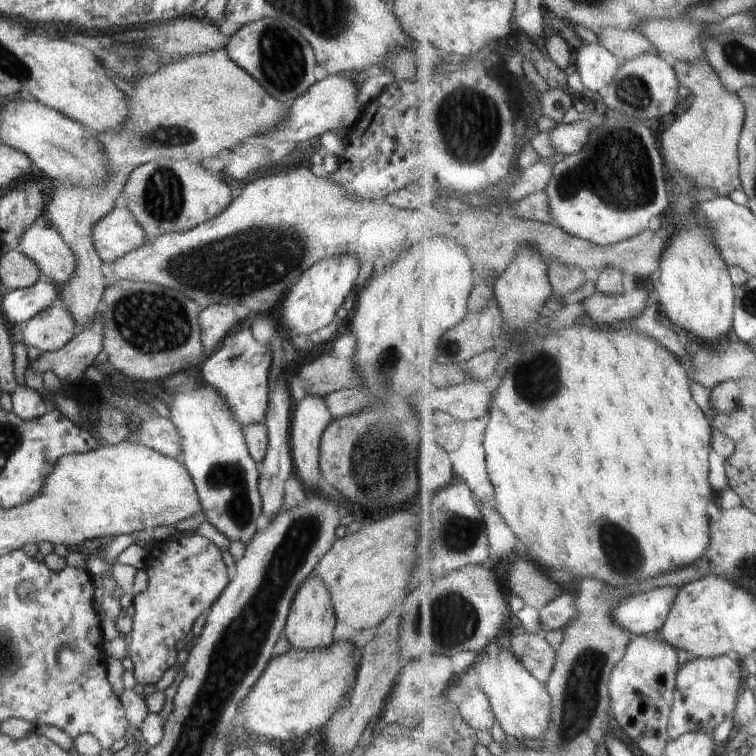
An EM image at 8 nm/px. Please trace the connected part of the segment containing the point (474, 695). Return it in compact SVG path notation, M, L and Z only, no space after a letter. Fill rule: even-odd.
M483 690L472 691L460 704L459 708L463 718L473 728L491 731L494 724L498 722L491 701Z

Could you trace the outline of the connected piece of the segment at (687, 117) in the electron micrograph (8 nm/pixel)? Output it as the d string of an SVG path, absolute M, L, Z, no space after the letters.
M705 58L696 61L676 61L672 63L677 71L678 79L684 87L692 92L690 108L678 118L664 134L664 154L668 160L668 169L681 169L692 177L697 185L713 188L719 196L731 197L733 193L743 189L741 178L741 137L747 122L747 109L738 93L732 93L722 81L714 66Z

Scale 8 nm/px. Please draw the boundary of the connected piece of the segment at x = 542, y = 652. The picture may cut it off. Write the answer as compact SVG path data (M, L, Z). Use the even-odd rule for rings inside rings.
M520 630L514 634L511 648L528 671L544 684L548 684L551 680L557 664L557 652L546 640L546 634L546 631L527 633Z

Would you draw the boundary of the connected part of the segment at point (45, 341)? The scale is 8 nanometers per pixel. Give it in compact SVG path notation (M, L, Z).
M59 302L26 322L22 342L42 353L58 351L70 342L77 331L77 323Z

